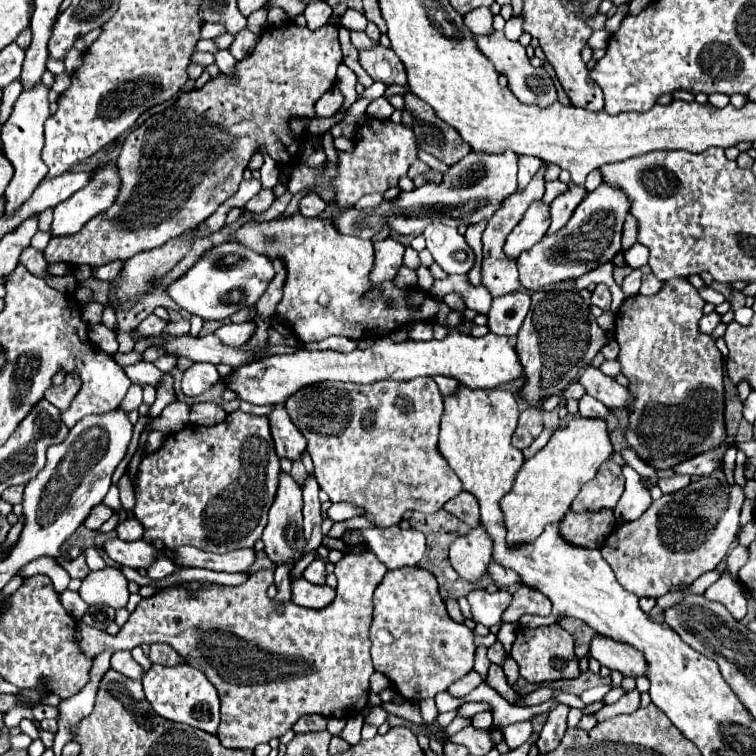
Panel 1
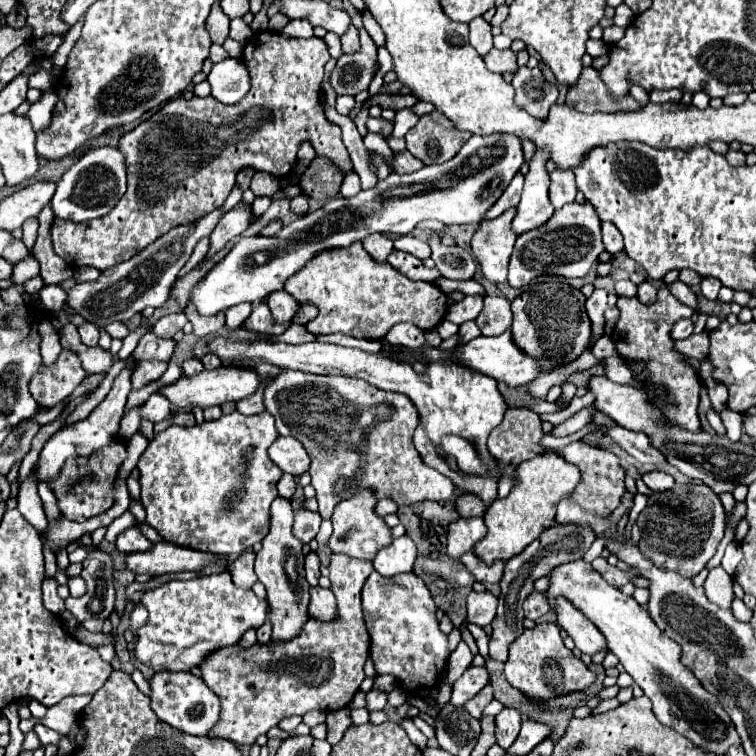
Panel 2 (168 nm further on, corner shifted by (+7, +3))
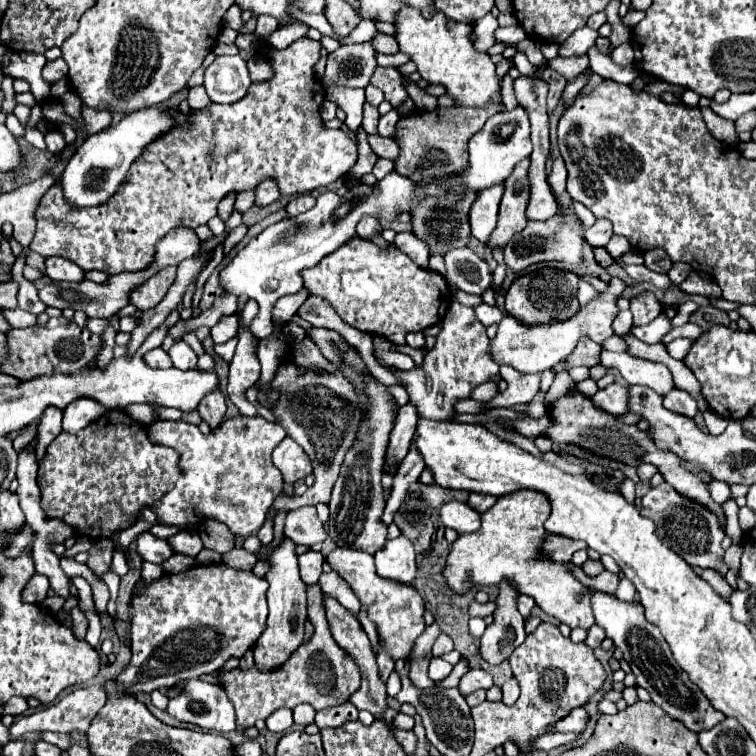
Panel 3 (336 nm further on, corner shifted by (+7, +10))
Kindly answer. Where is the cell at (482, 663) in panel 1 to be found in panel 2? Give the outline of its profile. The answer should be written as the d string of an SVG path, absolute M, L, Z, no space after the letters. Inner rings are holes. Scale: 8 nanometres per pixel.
M470 666L470 668L454 682L450 702L452 702L454 706L464 706L464 702L468 702L470 698L474 698L486 684L488 684L488 672L486 672L486 668Z

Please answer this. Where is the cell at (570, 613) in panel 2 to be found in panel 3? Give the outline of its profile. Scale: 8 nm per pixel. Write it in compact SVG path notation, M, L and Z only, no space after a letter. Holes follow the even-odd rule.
M522 489L508 493L508 497L498 497L496 505L482 515L482 527L478 531L456 539L446 559L444 577L456 593L466 593L470 587L498 585L502 579L510 579L520 593L534 597L536 605L558 619L558 623L564 623L570 629L580 627L588 631L594 625L594 615L586 587L576 581L562 563L548 561L540 553L540 543L546 535L546 519L548 497L544 497L544 493Z

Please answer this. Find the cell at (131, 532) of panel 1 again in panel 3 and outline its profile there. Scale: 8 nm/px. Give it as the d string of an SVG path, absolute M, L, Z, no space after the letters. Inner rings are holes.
M148 531L136 535L134 541L136 541L138 553L144 557L144 561L150 561L150 563L162 563L174 553L164 539L158 539Z

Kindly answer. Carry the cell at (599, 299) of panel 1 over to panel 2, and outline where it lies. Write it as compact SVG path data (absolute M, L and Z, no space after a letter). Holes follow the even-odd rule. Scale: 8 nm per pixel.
M594 290L594 294L586 300L584 308L588 312L588 318L592 322L592 342L590 346L602 336L604 332L604 312L616 304L618 296L608 294L606 290Z

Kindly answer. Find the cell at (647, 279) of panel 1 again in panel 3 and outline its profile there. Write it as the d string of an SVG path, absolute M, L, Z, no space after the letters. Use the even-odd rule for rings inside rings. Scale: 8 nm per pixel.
M644 291L630 299L630 311L634 315L634 325L638 327L656 319L660 315L662 307L652 291Z

